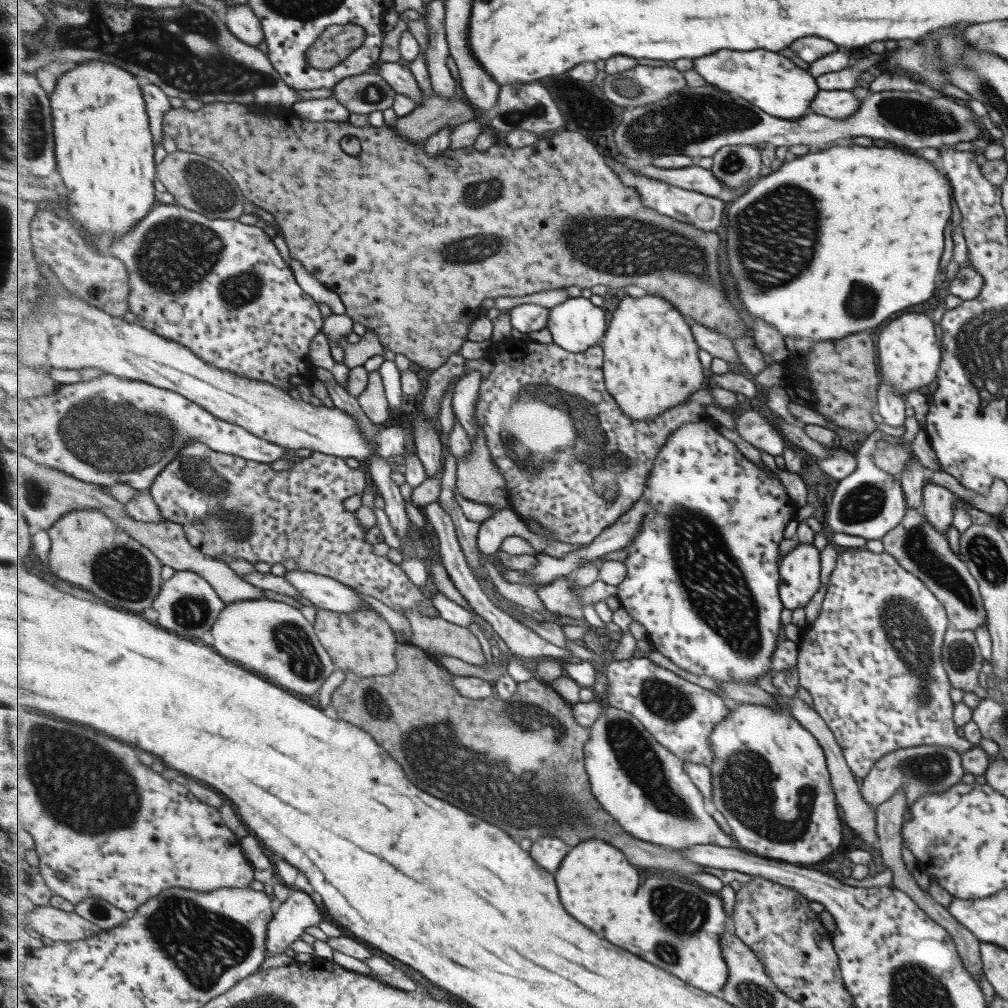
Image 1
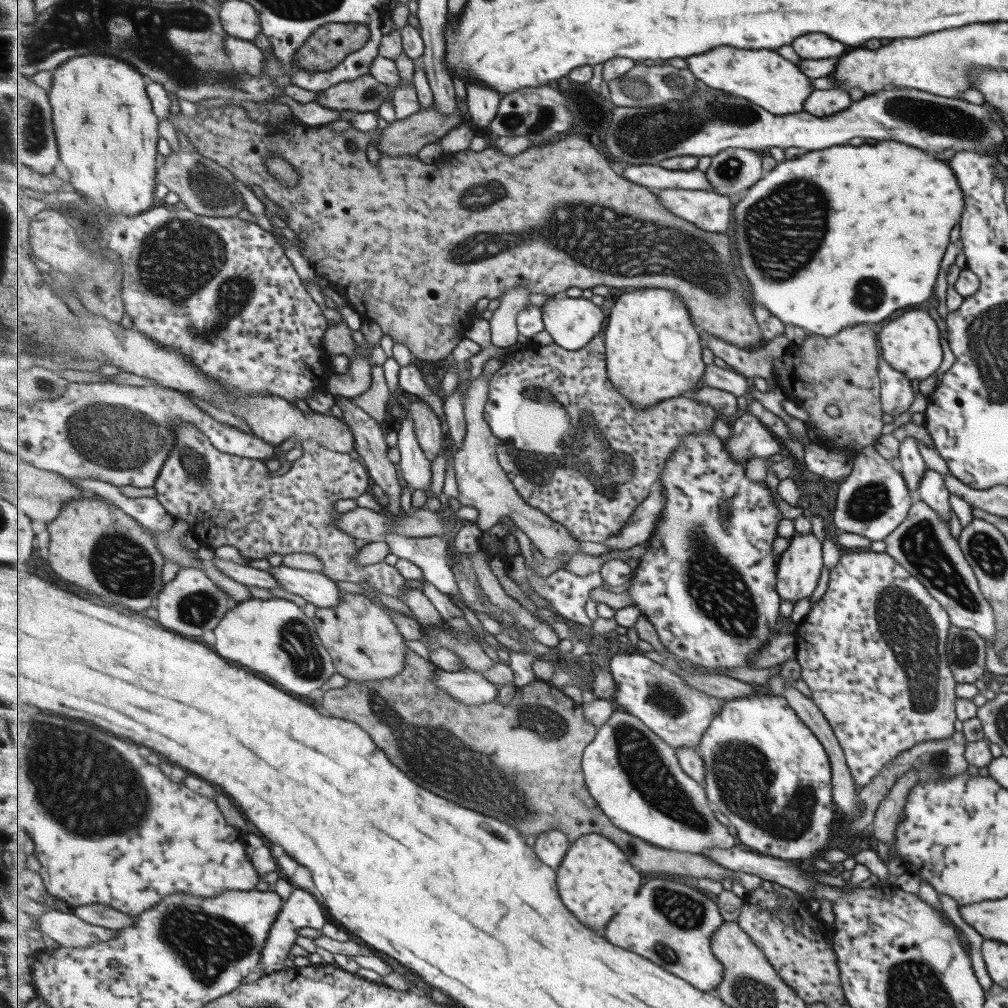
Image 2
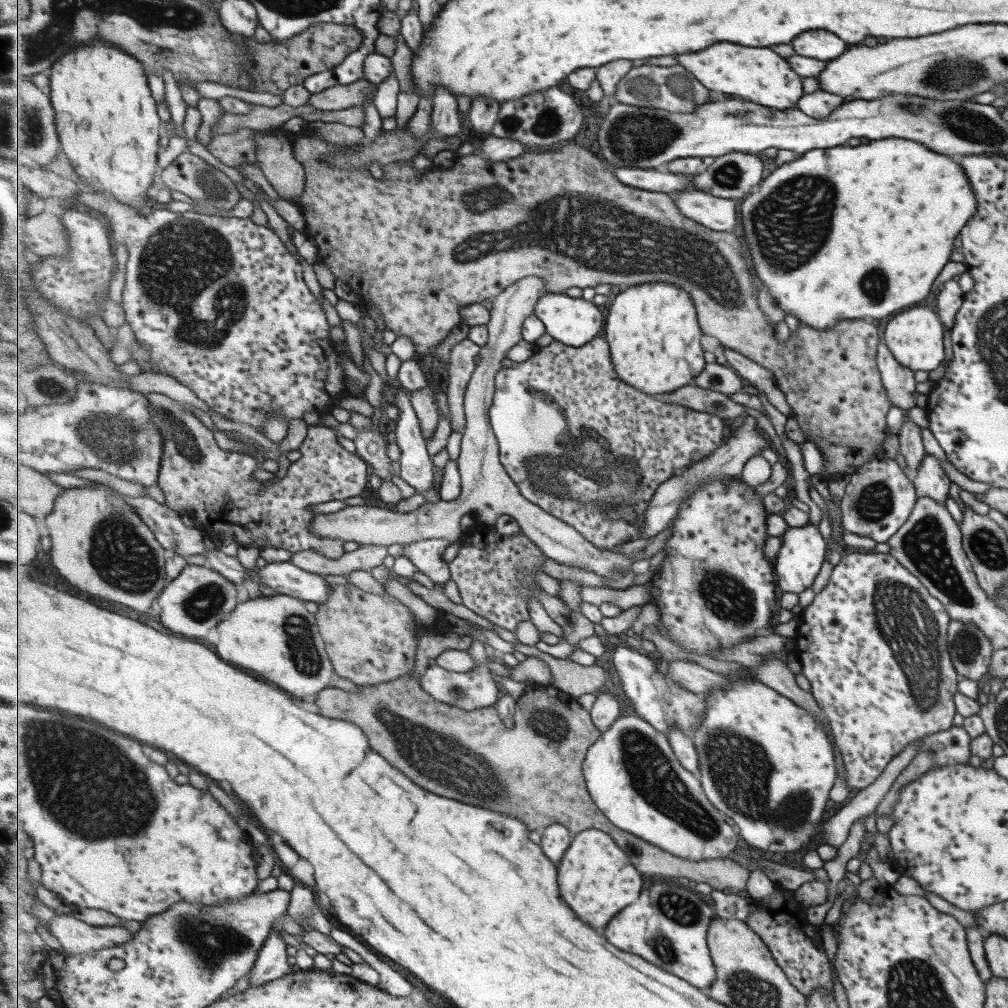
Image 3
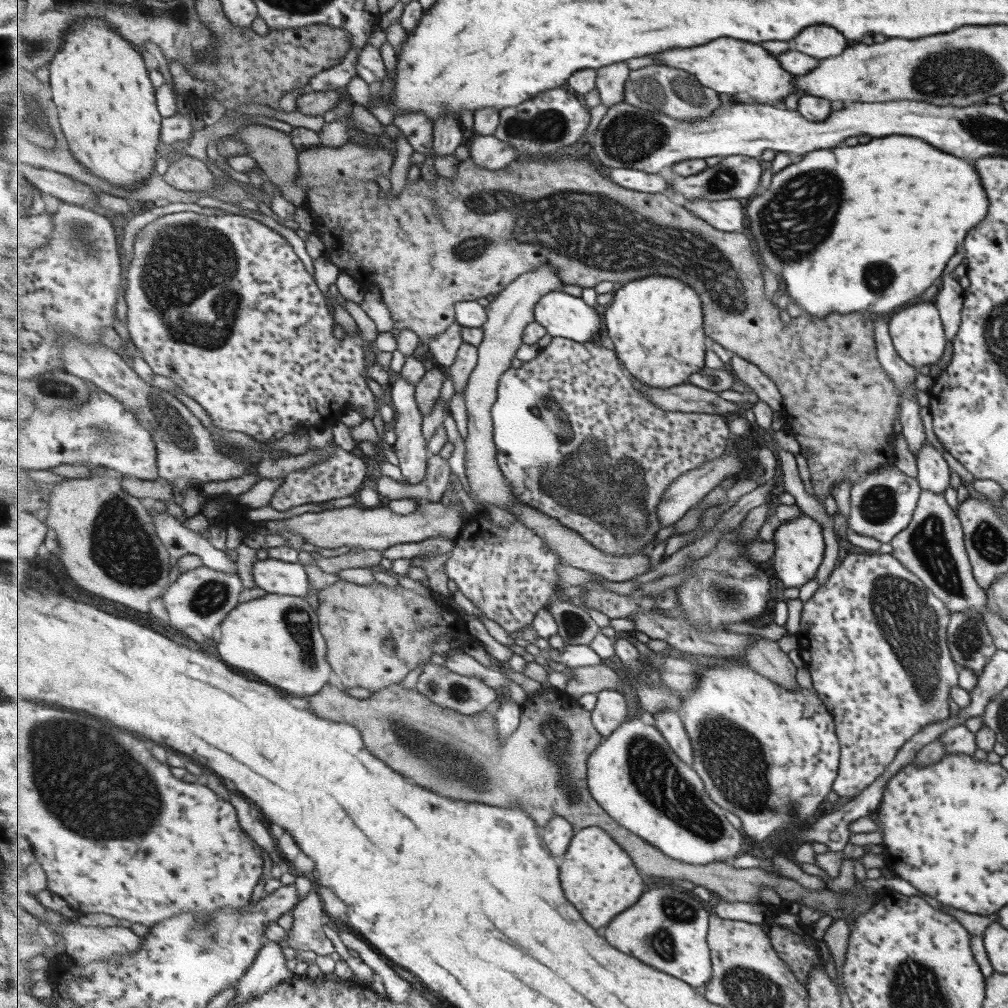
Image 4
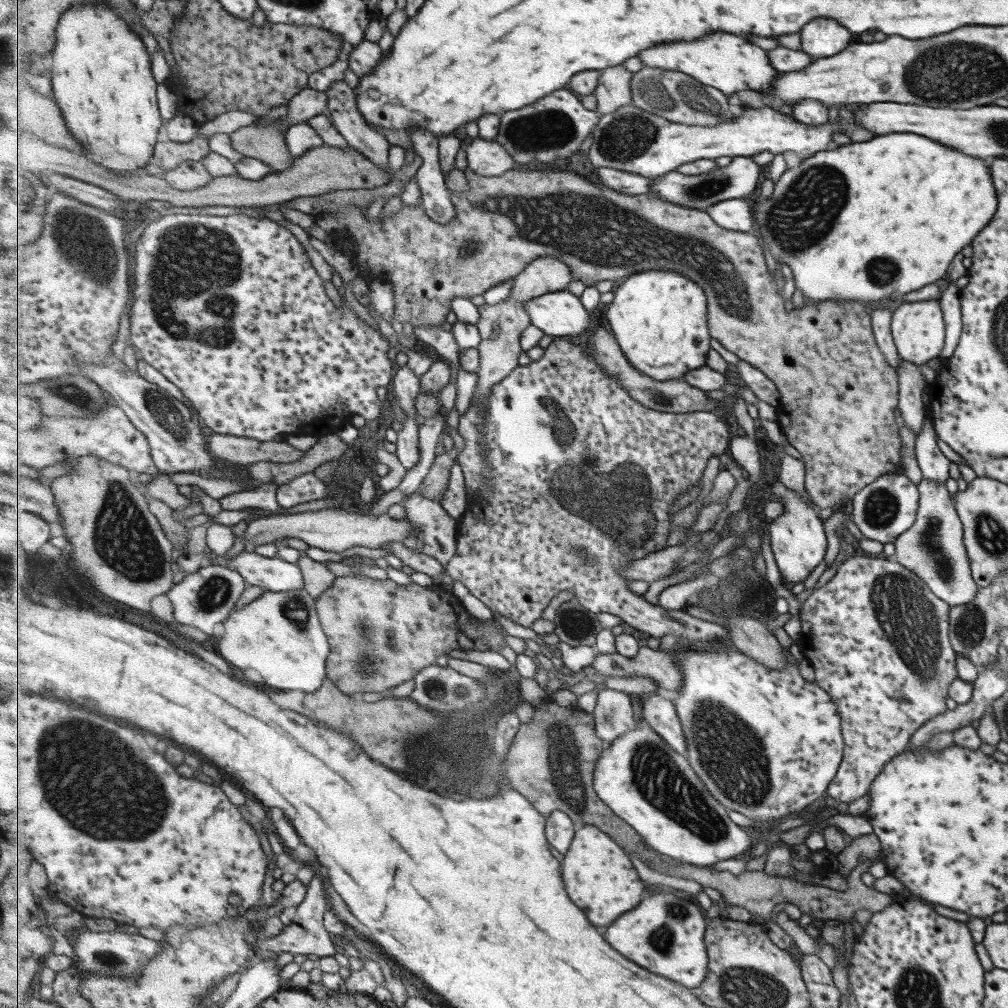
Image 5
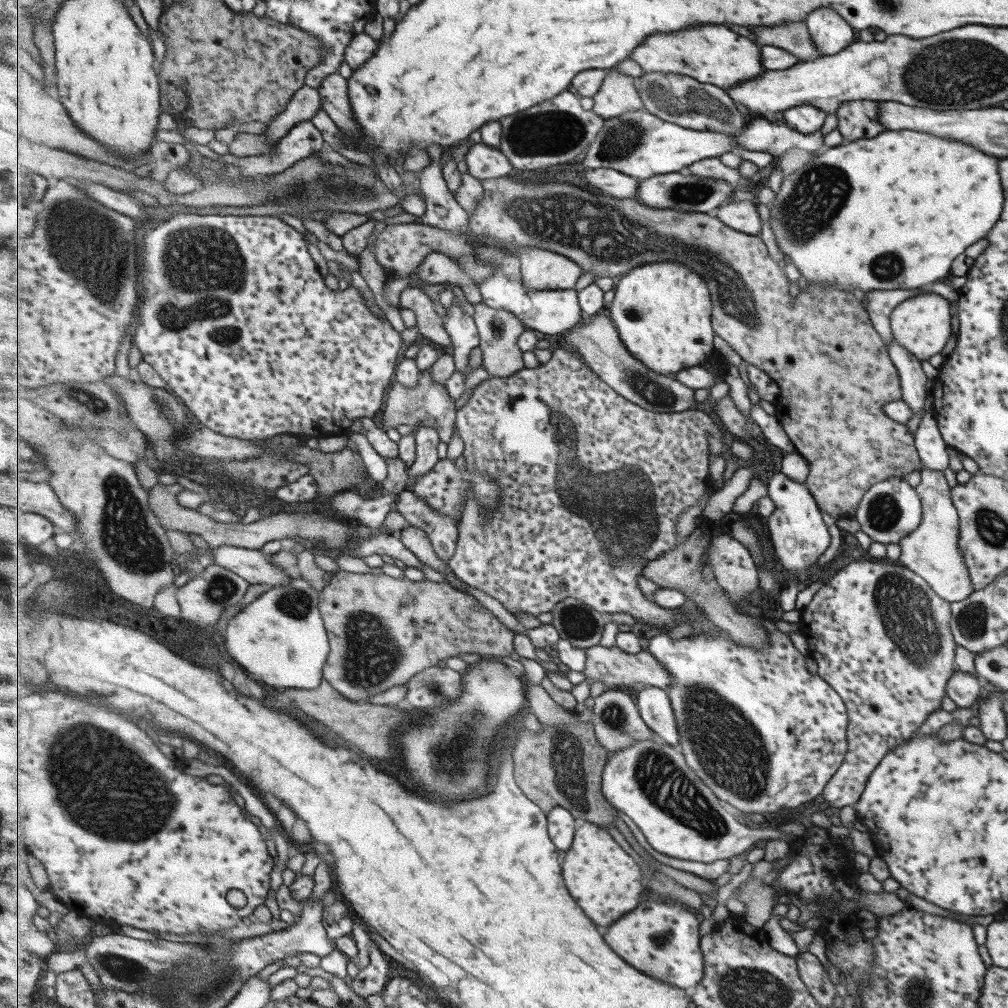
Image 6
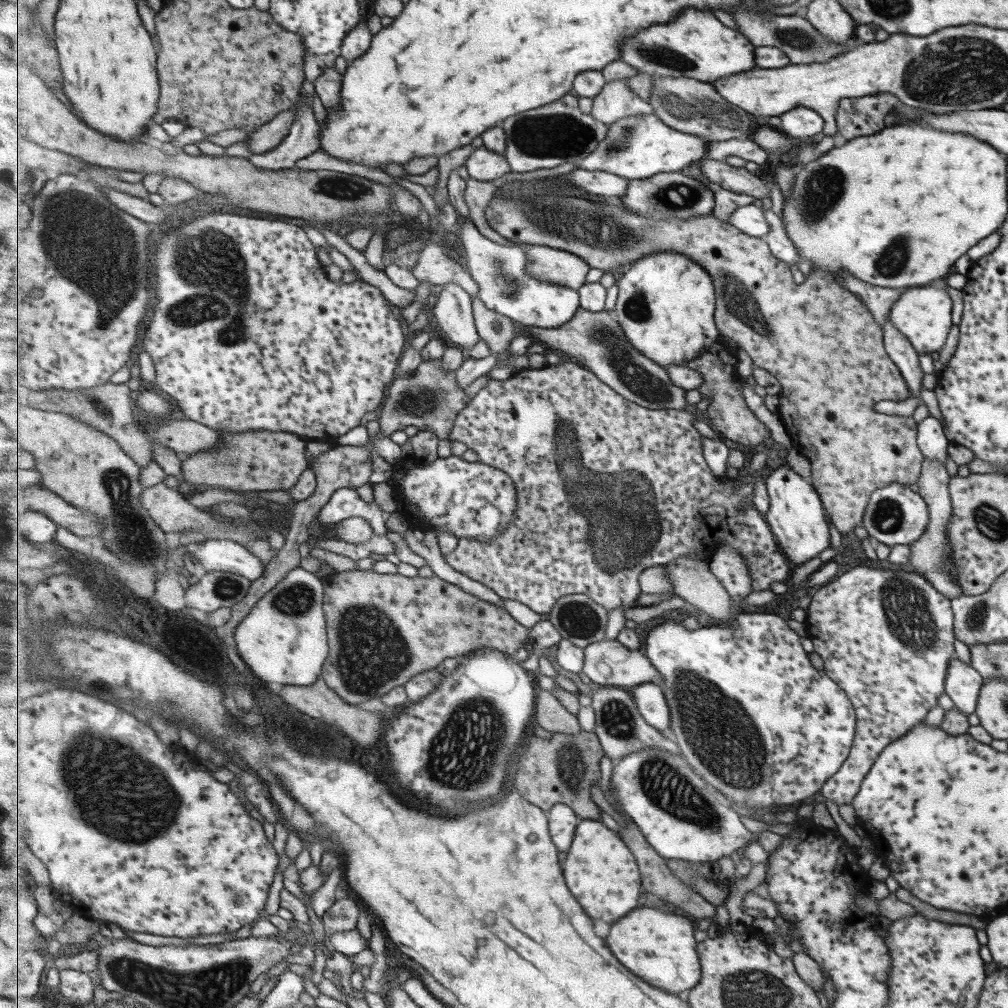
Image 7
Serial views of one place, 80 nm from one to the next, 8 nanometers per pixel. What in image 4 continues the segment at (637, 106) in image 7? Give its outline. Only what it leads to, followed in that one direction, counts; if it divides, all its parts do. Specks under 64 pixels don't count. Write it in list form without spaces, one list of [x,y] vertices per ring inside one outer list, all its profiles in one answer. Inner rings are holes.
[[[613,63],[598,69],[596,88],[602,104],[610,109],[625,100],[625,84],[631,72],[629,64]]]

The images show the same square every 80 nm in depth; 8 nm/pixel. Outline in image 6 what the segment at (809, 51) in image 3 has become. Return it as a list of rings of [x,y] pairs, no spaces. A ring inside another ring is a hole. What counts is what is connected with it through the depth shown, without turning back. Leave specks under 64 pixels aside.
[[[829,8],[809,12],[804,23],[820,56],[835,54],[855,40],[851,26]]]

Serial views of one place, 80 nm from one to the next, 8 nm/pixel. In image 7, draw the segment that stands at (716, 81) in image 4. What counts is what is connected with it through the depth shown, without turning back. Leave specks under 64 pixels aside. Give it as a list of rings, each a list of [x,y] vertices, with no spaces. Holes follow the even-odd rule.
[[[687,8],[677,22],[647,28],[627,40],[621,60],[650,77],[686,77],[711,83],[757,69],[756,52],[757,46],[741,31],[725,26],[709,12]]]

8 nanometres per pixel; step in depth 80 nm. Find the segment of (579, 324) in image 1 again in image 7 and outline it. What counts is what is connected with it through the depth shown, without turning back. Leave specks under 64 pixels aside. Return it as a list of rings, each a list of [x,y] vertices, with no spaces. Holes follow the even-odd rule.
[[[450,201],[445,203],[443,211],[443,213],[441,211],[438,213],[436,210],[440,228],[449,231],[450,235],[457,232],[462,236],[465,250],[464,264],[480,285],[479,296],[487,309],[529,327],[536,326],[547,330],[561,328],[578,314],[582,307],[580,293],[567,286],[543,282],[529,276],[527,273],[528,254],[521,245],[499,244],[490,237],[483,236],[471,218],[460,218]]]

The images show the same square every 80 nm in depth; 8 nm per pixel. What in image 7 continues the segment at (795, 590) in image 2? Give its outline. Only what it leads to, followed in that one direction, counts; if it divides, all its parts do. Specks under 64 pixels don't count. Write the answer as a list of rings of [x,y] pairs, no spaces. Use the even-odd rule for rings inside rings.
[[[777,466],[766,478],[768,493],[770,494],[770,509],[766,513],[766,519],[778,541],[779,549],[794,567],[817,556],[821,550],[829,544],[829,532],[827,532],[827,520],[823,512],[822,502],[819,502],[818,491],[811,485],[808,479],[795,474],[789,467]]]

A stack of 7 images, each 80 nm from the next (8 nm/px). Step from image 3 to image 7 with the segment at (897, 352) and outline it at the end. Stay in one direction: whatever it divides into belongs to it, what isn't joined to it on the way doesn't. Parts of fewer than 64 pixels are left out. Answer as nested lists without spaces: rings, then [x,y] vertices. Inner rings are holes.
[[[932,283],[924,286],[906,288],[899,300],[891,306],[888,318],[893,328],[901,332],[916,354],[930,354],[938,352],[945,344],[947,334],[954,323],[951,319],[952,302],[942,283]]]

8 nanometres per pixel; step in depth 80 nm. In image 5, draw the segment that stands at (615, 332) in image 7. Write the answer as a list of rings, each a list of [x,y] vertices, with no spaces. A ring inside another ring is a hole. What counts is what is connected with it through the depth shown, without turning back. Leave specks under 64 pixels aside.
[[[605,323],[595,327],[596,329],[587,336],[585,348],[589,348],[589,351],[594,352],[594,356],[597,356],[598,364],[602,364],[602,368],[606,369],[606,373],[614,376],[619,384],[625,385],[635,401],[646,405],[647,408],[657,409],[659,412],[675,414],[711,412],[718,406],[718,401],[709,399],[703,389],[695,388],[694,385],[689,384],[684,379],[660,381],[641,372],[638,368],[634,367],[634,364],[631,364],[621,346],[619,346],[615,334],[609,328],[605,328]]]

